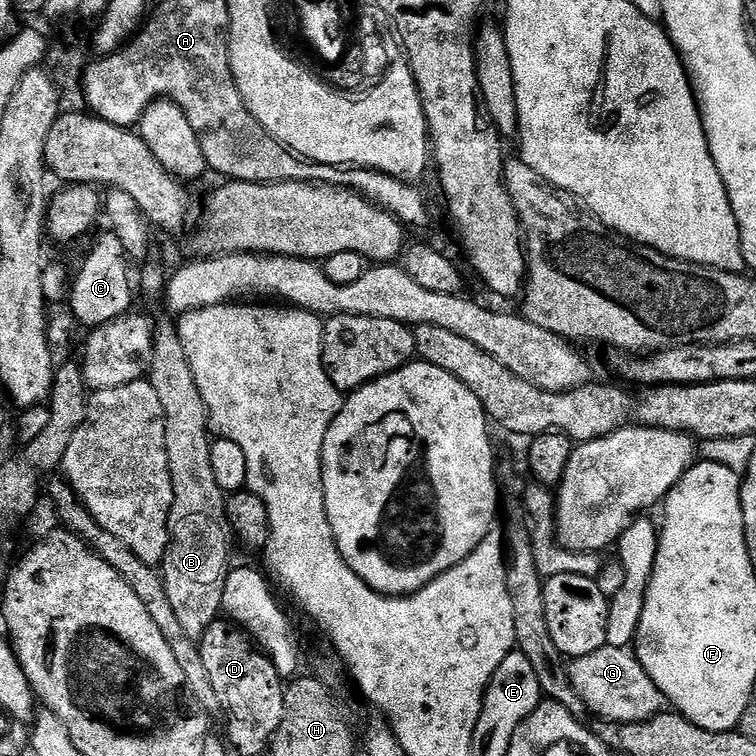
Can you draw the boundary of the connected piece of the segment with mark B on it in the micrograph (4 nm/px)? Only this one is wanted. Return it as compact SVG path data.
M168 320L162 321L161 324L159 321L152 329L152 357L148 359L146 378L154 386L158 402L162 406L166 430L166 458L170 462L170 482L174 490L174 500L168 519L168 548L164 554L162 579L166 598L170 598L170 607L174 609L179 625L188 637L198 642L204 637L206 629L221 615L224 607L222 594L230 571L228 543L231 545L234 537L224 509L226 494L218 486L218 478L214 478L214 466L210 466L212 440L208 426L208 411L202 402L198 382L194 382L194 370L190 370L186 350L182 350L180 329L173 321L172 324Z

